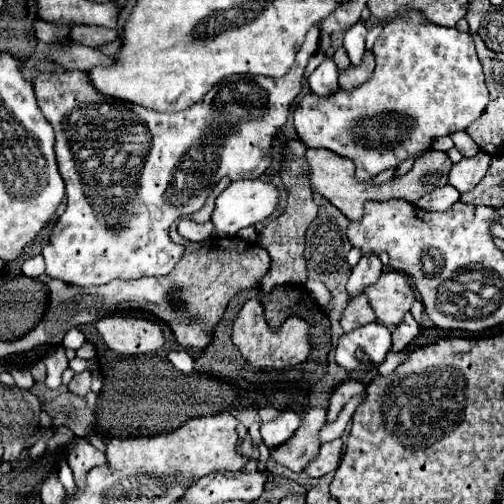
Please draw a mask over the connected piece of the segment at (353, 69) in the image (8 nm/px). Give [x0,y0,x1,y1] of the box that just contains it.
[340,51,374,89]

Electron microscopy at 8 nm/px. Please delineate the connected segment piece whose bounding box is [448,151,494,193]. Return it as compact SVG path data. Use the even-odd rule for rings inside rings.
M478 151L474 157L464 157L460 163L456 163L448 175L448 183L456 187L460 193L472 191L480 179L486 175L492 163L492 155L486 151Z

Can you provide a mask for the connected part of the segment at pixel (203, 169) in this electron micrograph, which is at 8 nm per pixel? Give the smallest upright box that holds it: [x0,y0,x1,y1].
[34,25,320,287]

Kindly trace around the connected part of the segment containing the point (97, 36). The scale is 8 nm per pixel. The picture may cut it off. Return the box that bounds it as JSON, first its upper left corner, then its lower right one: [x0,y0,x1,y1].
[72,25,118,47]

